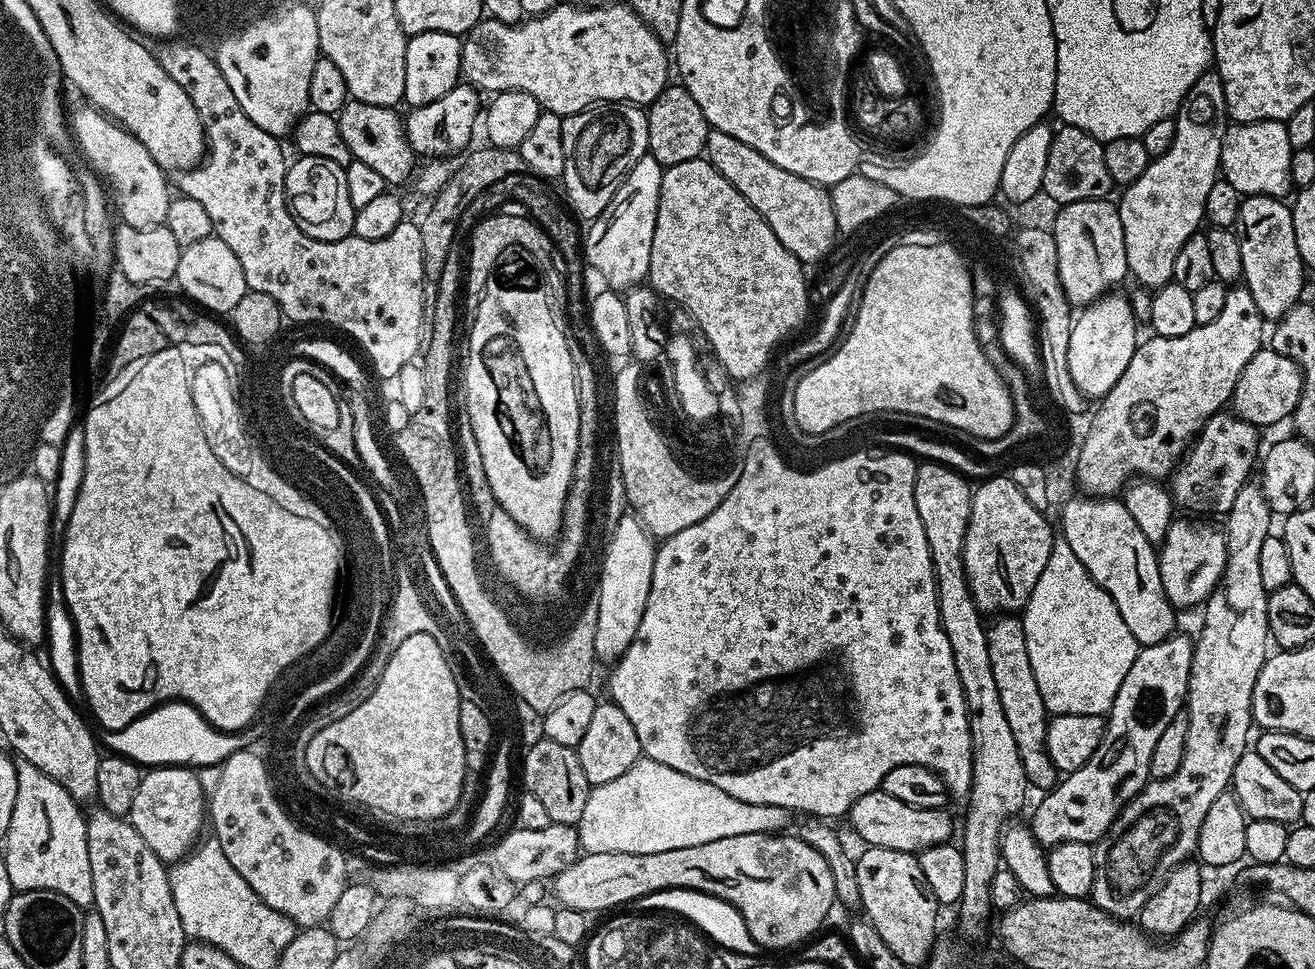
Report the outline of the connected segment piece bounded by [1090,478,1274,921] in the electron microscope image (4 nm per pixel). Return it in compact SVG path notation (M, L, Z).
M1249 478L1242 486L1242 490L1238 490L1238 498L1234 498L1234 506L1230 506L1226 520L1228 520L1228 524L1226 523L1228 558L1224 576L1220 579L1219 587L1206 601L1206 607L1203 609L1204 625L1200 628L1200 637L1195 637L1194 640L1192 673L1188 679L1186 701L1188 733L1182 762L1178 770L1170 774L1170 778L1149 779L1144 789L1116 815L1116 821L1094 848L1096 873L1090 899L1103 912L1115 916L1118 920L1131 921L1139 917L1146 902L1164 885L1170 873L1195 853L1198 832L1202 830L1202 822L1205 821L1214 798L1229 791L1234 766L1238 766L1238 758L1242 758L1242 754L1250 748L1248 731L1253 731L1254 728L1252 719L1254 682L1258 682L1258 674L1270 655L1269 592L1266 586L1262 586L1261 551L1262 542L1266 542L1266 538L1273 535L1274 513L1266 502L1264 485L1259 479Z

